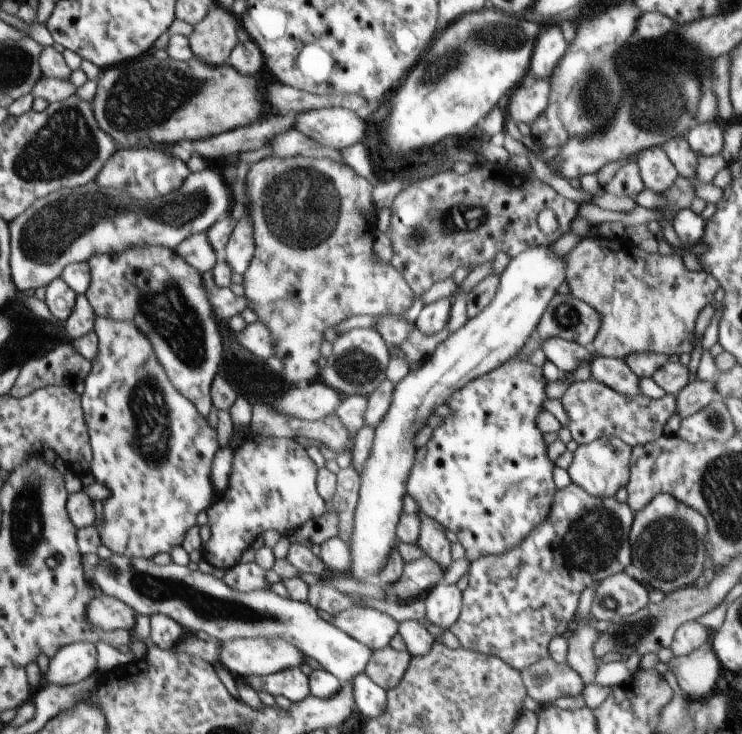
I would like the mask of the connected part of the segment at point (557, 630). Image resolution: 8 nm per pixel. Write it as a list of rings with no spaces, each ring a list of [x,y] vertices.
[[[571,483],[567,488],[557,489],[550,506],[550,513],[546,520],[542,520],[542,524],[538,524],[531,532],[522,538],[522,544],[514,546],[512,550],[504,554],[487,555],[470,562],[469,564],[469,578],[466,590],[462,592],[462,607],[458,620],[450,626],[450,632],[456,636],[460,641],[461,647],[474,650],[481,654],[488,654],[489,656],[496,656],[508,666],[512,666],[515,670],[525,670],[526,666],[535,664],[542,658],[549,657],[549,643],[554,637],[558,637],[568,631],[568,624],[574,621],[574,614],[578,608],[578,602],[582,592],[592,586],[596,586],[604,578],[609,578],[614,574],[623,572],[624,569],[631,564],[632,554],[629,544],[630,528],[633,524],[633,513],[628,507],[627,502],[618,502],[615,496],[606,496],[606,498],[597,498],[591,496],[586,490],[580,488],[576,484]]]

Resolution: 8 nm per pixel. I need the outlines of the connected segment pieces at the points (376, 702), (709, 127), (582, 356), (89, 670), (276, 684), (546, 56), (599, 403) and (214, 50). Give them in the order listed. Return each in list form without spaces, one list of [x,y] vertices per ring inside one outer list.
[[[365,673],[356,676],[350,685],[353,686],[353,700],[357,711],[364,717],[378,718],[386,710],[386,690],[378,687]]]
[[[720,121],[696,124],[685,136],[697,156],[715,156],[723,150],[723,126]]]
[[[548,338],[540,340],[540,350],[544,352],[547,360],[552,362],[560,372],[574,372],[582,362],[595,358],[596,354],[591,347],[584,347],[573,341],[562,338]]]
[[[78,642],[64,646],[50,659],[48,671],[43,674],[44,684],[78,684],[99,672],[97,662],[94,643]]]
[[[299,667],[270,675],[249,675],[243,680],[256,693],[267,692],[273,697],[284,696],[291,703],[302,701],[311,695],[309,676],[301,672]]]
[[[540,25],[540,33],[534,44],[527,79],[550,78],[556,64],[566,53],[566,40],[558,26]]]
[[[593,379],[572,383],[560,399],[570,423],[568,430],[578,445],[590,444],[603,437],[617,437],[630,447],[642,446],[658,440],[666,422],[676,411],[676,396],[665,394],[660,400],[644,395],[626,396]]]
[[[215,3],[206,17],[194,26],[194,31],[189,36],[193,55],[198,56],[202,62],[211,66],[227,64],[232,50],[239,44],[237,32],[240,26],[242,26],[240,17]]]

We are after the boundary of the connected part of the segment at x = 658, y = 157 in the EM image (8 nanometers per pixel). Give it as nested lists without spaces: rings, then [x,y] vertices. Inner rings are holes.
[[[662,147],[646,148],[634,159],[638,164],[644,187],[656,193],[668,190],[679,176],[674,164],[666,156]]]

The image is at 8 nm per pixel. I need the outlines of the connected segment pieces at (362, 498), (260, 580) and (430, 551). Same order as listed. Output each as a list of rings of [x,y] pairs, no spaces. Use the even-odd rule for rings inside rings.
[[[528,246],[510,258],[506,270],[498,275],[498,290],[486,309],[450,334],[418,370],[409,372],[395,384],[388,412],[375,428],[370,458],[362,468],[362,474],[359,474],[359,500],[350,540],[352,562],[347,571],[356,580],[366,581],[366,578],[378,575],[386,566],[392,550],[398,546],[396,526],[403,510],[406,480],[414,466],[417,450],[414,438],[426,426],[428,418],[434,414],[434,408],[446,405],[448,398],[468,382],[519,356],[528,338],[535,336],[550,300],[565,280],[564,257],[552,254],[548,246]]]
[[[255,562],[249,564],[236,564],[224,570],[223,582],[233,590],[250,592],[250,590],[270,589],[266,580],[266,570],[260,568]]]
[[[418,511],[421,526],[419,530],[417,546],[428,556],[430,560],[442,566],[442,570],[449,568],[452,561],[451,543],[446,538],[444,526],[432,520],[430,516]]]

